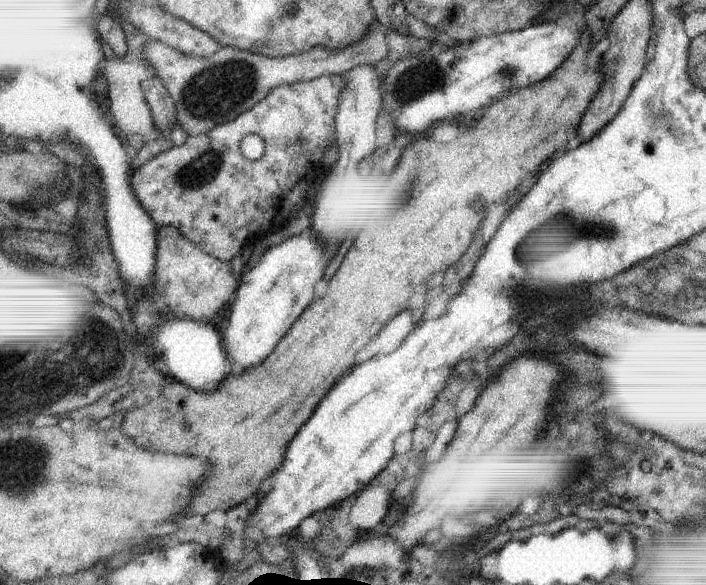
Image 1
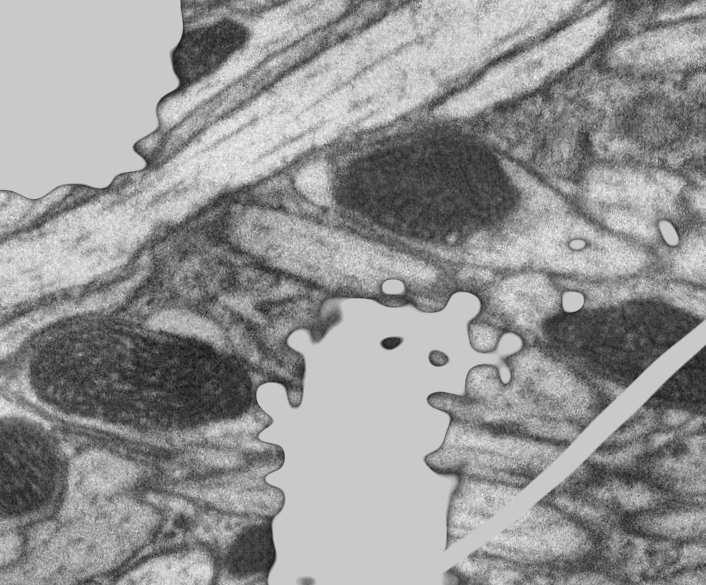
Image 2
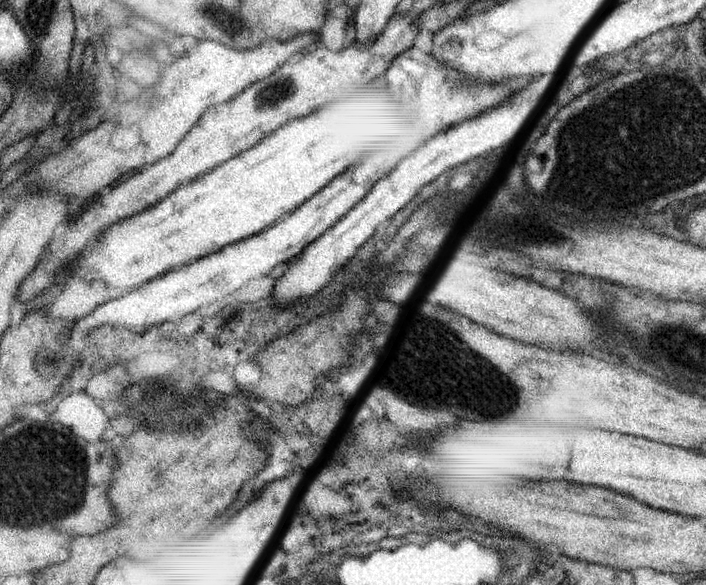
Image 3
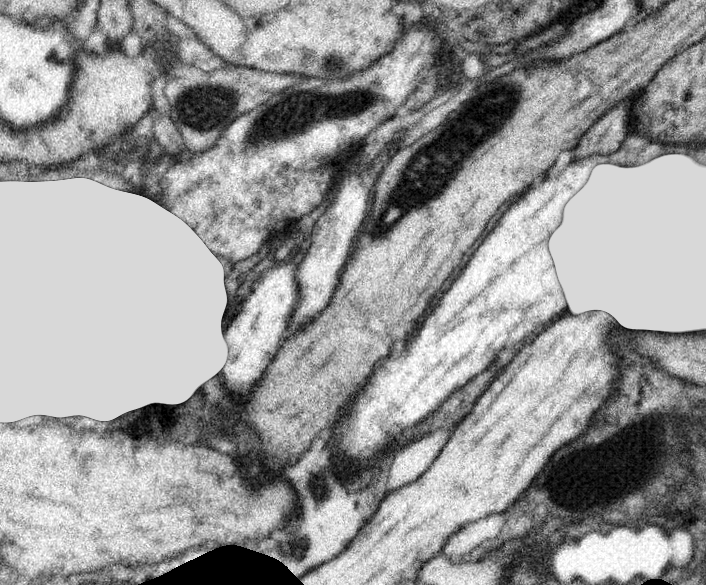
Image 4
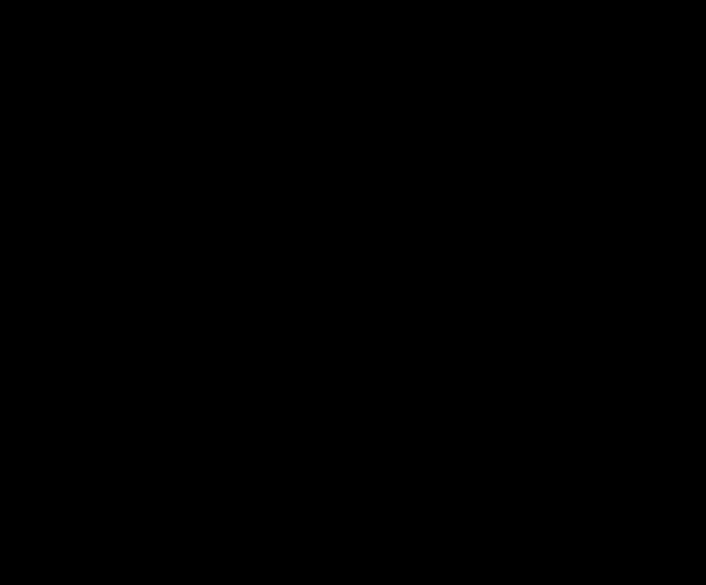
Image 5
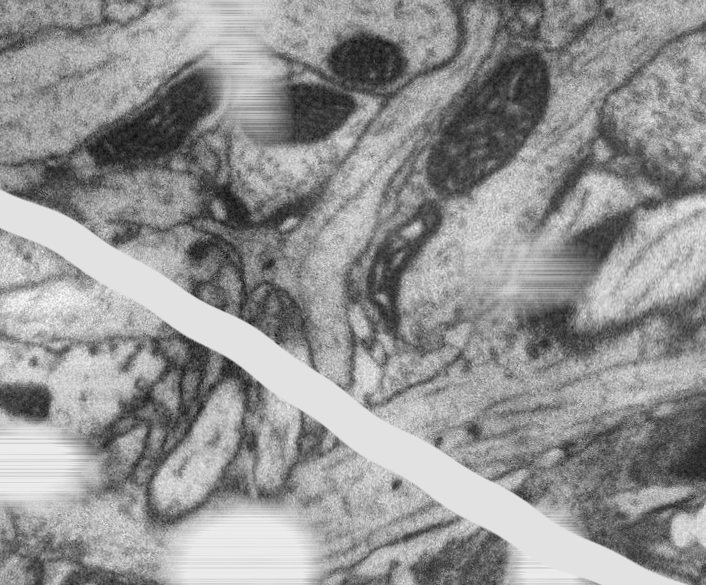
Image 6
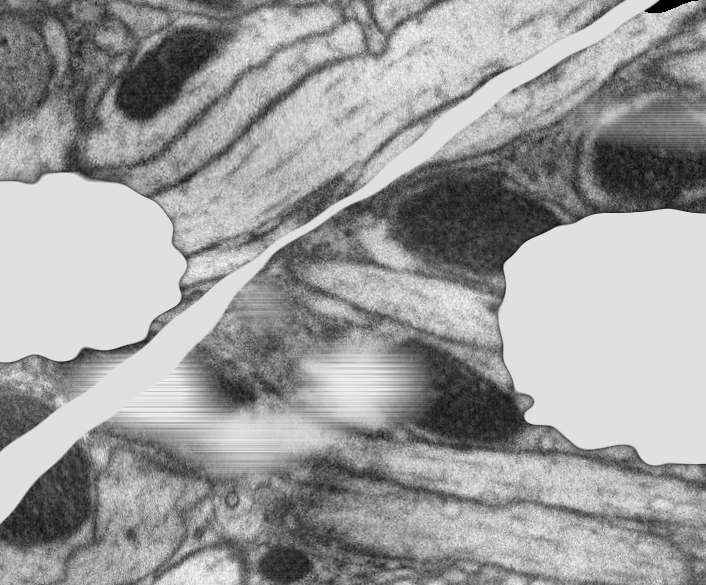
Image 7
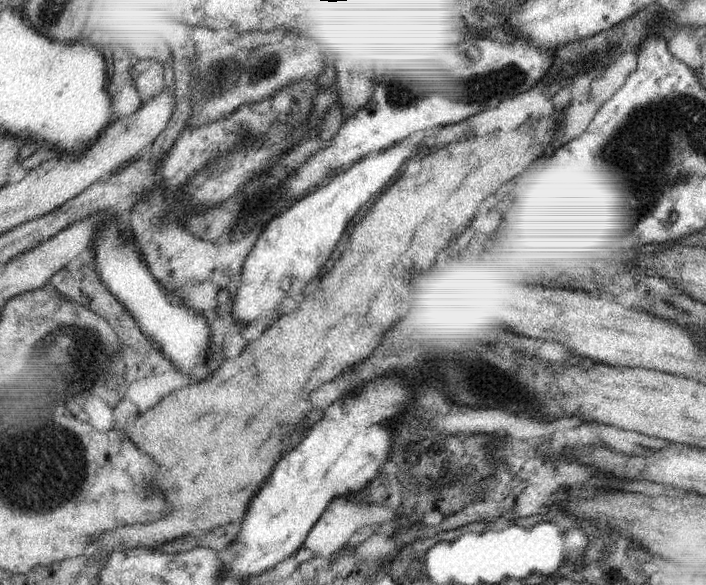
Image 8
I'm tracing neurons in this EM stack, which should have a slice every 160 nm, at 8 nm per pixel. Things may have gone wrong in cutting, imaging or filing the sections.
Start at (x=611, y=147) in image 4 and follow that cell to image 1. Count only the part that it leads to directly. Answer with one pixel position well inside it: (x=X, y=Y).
(x=625, y=61)

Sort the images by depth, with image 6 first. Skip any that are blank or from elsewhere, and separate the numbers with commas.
6, 4, 1, 8, 3, 7, 2

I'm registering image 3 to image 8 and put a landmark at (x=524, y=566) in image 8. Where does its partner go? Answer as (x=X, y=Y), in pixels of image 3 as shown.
(x=518, y=573)

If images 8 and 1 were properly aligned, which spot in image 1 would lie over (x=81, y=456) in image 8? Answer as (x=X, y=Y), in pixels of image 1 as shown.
(x=68, y=460)

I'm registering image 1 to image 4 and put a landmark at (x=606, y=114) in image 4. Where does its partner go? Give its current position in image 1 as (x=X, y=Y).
(x=597, y=119)

